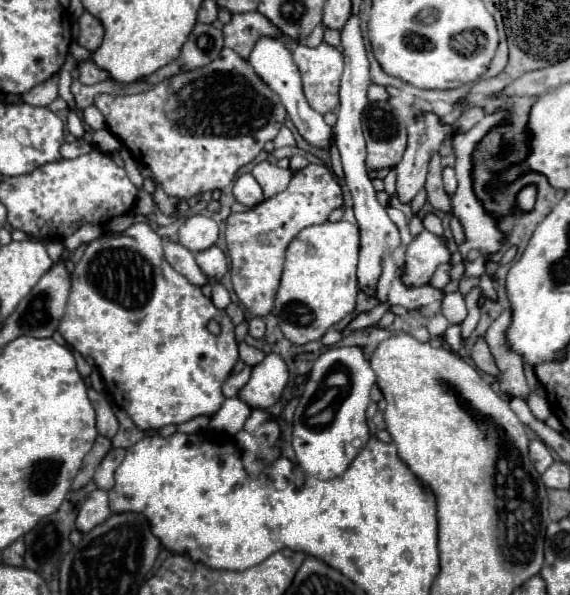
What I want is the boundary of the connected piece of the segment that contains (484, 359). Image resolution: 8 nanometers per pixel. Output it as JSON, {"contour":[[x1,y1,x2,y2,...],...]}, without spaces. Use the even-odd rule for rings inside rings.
{"contour":[[477,339,477,343,473,345,473,351,471,351,471,359,475,361,479,371,483,371,487,375,493,375,493,377,499,375,499,369,497,369,497,365,493,361,493,355,491,355,485,339]]}

